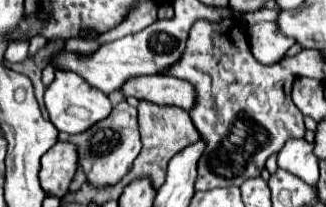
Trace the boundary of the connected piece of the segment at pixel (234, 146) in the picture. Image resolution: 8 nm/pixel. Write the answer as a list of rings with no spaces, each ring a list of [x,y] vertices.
[[[227,17],[219,23],[209,23],[205,19],[199,19],[189,29],[187,49],[177,65],[169,69],[169,75],[187,79],[197,89],[197,105],[193,107],[191,119],[197,127],[199,135],[205,139],[205,151],[197,163],[197,181],[195,191],[207,191],[215,187],[233,187],[241,185],[245,181],[245,167],[251,163],[259,171],[257,165],[257,153],[263,149],[263,167],[265,161],[277,153],[289,139],[301,139],[305,135],[303,115],[291,101],[291,85],[293,85],[293,61],[301,57],[283,57],[281,61],[273,65],[259,63],[247,43],[245,25],[241,19]]]

